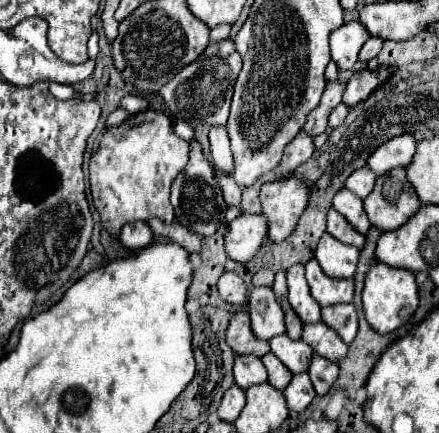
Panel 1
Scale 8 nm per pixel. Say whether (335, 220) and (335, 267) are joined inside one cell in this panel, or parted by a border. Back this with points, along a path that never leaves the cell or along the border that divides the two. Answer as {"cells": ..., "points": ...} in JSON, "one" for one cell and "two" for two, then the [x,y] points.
{"cells":"two","points":[[327,232],[334,235],[334,237],[342,241],[342,243],[353,245],[354,247],[358,247],[358,249],[361,250]]}

